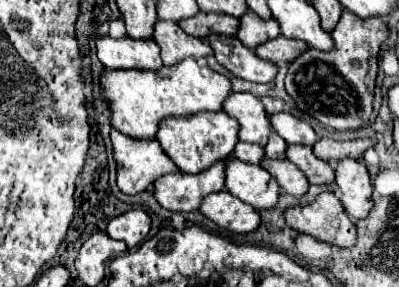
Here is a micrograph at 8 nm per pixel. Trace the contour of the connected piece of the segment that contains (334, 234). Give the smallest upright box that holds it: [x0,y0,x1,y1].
[283,191,357,247]

